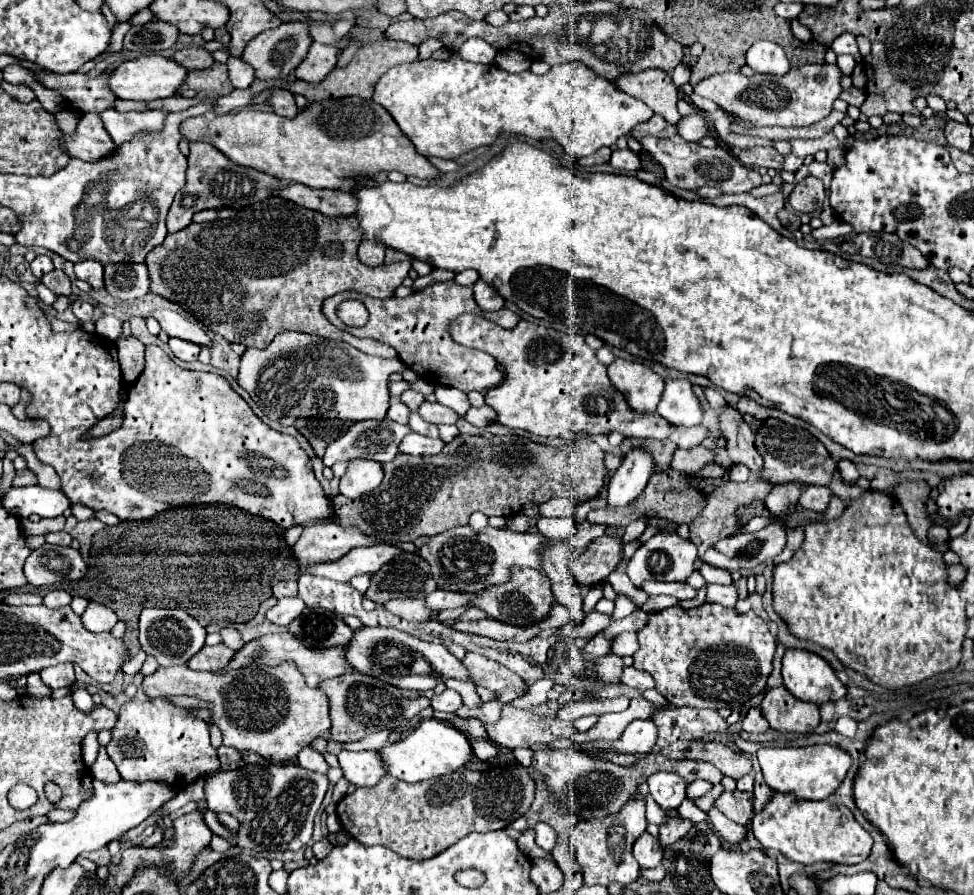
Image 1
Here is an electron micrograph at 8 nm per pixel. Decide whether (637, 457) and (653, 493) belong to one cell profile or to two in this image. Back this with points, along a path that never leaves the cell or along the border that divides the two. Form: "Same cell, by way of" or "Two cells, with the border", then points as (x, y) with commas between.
Two cells, with the border (607, 505), (609, 507), (624, 507), (631, 504), (644, 491), (650, 476), (656, 470)

